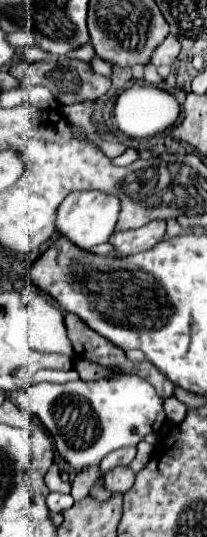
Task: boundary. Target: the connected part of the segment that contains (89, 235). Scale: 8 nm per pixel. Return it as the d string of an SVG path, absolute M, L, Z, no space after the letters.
M74 192L68 194L66 200L58 206L56 210L56 230L62 238L70 240L72 244L76 244L82 250L90 250L98 244L104 244L110 234L116 228L116 220L118 220L118 210L120 210L120 200L112 194L102 194L102 192Z

